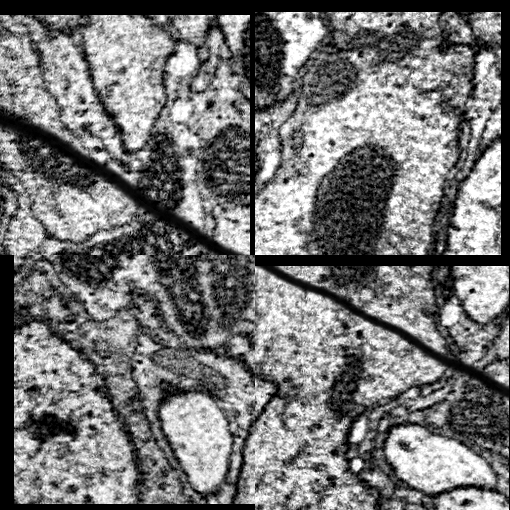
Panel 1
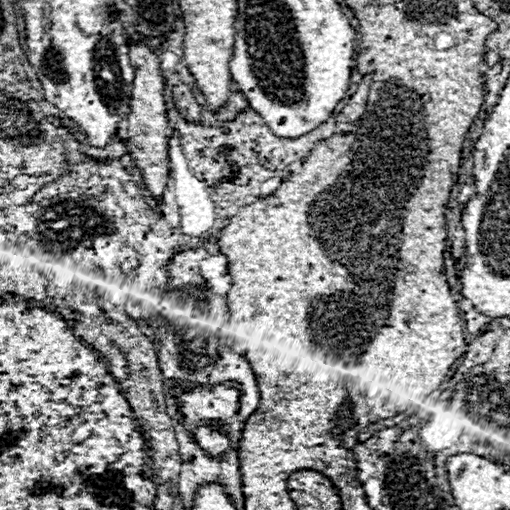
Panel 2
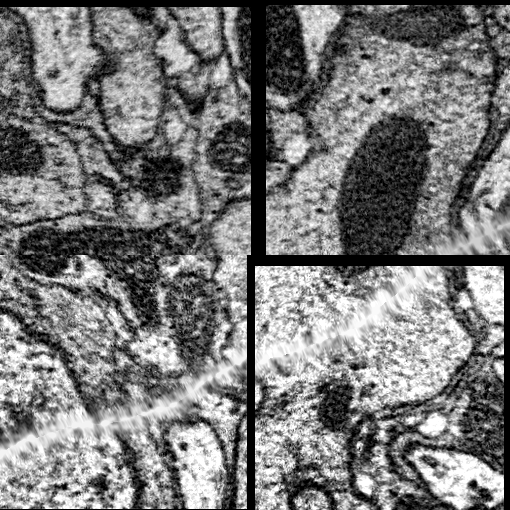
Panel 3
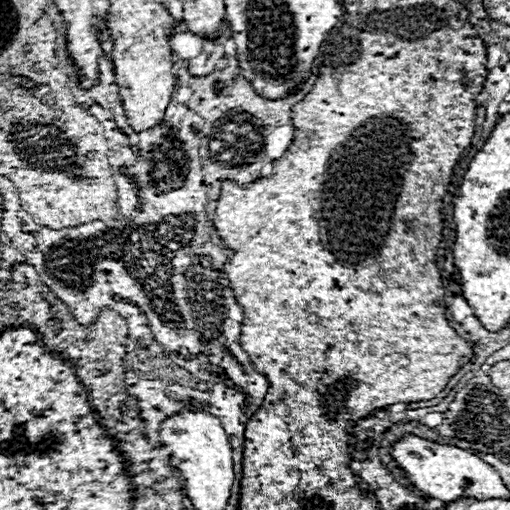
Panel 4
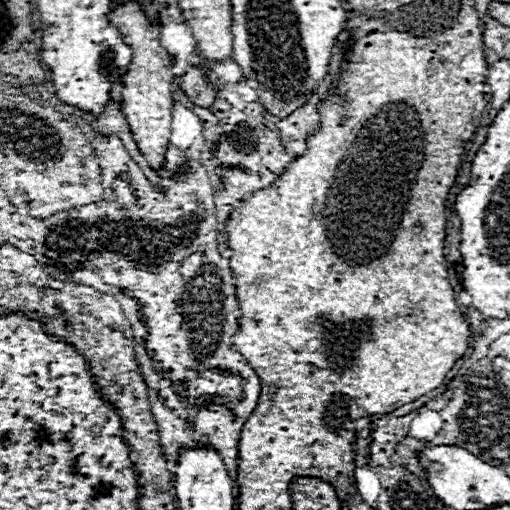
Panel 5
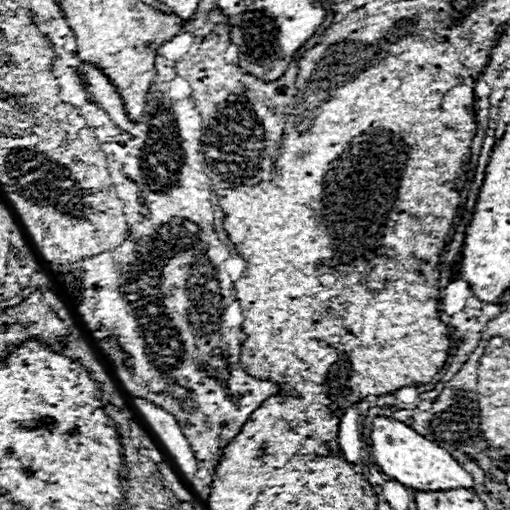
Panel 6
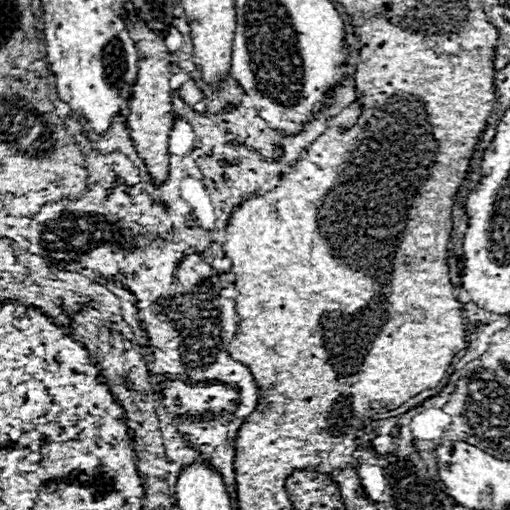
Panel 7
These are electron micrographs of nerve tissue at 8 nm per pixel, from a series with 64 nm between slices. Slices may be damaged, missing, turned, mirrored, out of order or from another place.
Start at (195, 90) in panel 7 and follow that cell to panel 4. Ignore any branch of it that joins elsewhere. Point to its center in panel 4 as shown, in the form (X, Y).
(206, 62)

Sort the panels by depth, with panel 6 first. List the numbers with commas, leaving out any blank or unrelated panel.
6, 1, 4, 3, 5, 7, 2

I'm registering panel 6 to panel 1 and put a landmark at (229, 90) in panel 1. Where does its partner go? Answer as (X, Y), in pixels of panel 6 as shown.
(225, 71)

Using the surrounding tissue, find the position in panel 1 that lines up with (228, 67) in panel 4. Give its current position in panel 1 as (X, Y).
(222, 87)

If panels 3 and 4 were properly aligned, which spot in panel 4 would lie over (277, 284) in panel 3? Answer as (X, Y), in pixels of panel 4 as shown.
(276, 266)

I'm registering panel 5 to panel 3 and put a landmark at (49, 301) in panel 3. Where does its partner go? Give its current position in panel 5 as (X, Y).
(69, 311)

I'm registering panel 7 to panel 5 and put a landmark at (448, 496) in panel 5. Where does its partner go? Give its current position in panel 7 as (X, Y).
(451, 488)

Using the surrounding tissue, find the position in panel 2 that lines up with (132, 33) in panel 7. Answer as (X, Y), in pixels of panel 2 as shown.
(122, 34)

